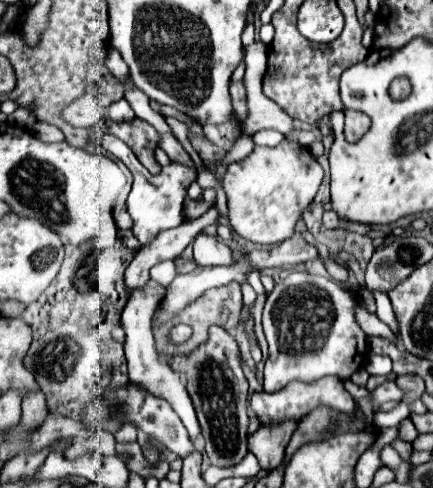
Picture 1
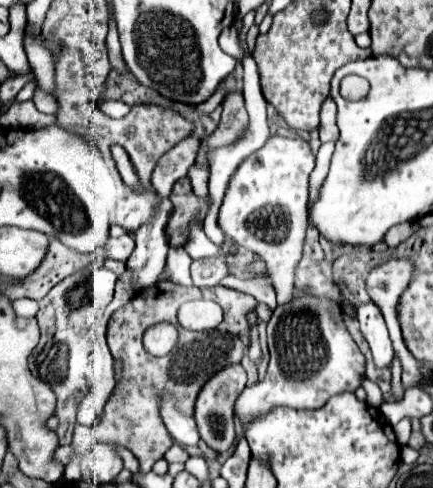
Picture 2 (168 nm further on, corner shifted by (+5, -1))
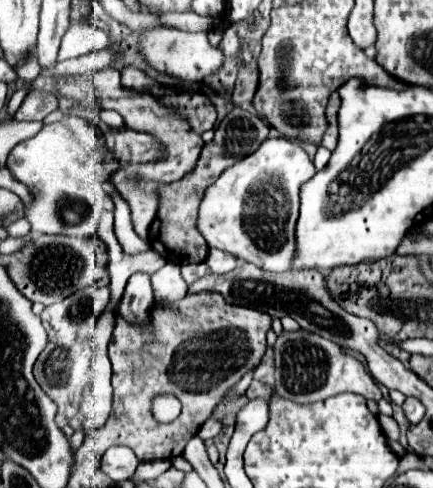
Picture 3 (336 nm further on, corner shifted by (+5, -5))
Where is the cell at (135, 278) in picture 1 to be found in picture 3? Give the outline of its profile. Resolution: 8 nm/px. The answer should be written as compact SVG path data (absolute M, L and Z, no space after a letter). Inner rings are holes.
M209 249L207 253L207 265L213 273L225 273L225 271L233 271L237 267L237 259L221 249Z

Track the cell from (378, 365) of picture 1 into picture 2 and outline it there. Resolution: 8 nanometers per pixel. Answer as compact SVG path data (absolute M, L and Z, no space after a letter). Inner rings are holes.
M365 303L357 309L357 319L361 323L361 333L365 337L365 341L371 347L373 353L373 361L375 365L387 367L393 359L393 345L387 333L387 325L383 321L383 315L379 311L379 307L375 303Z

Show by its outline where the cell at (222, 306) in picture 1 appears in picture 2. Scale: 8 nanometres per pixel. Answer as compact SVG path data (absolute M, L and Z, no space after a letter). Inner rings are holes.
M159 281L153 287L137 293L125 307L117 309L111 315L109 329L107 329L107 343L111 349L113 359L121 361L119 383L115 385L101 423L93 427L95 439L99 443L113 443L123 445L135 453L141 463L141 471L151 471L153 463L159 461L167 449L173 445L169 431L163 425L159 415L159 397L163 393L171 393L175 397L175 407L185 413L193 415L195 401L203 385L221 369L239 363L251 343L251 325L247 315L257 309L257 301L241 291L227 289L227 287L183 287L171 281ZM193 299L211 299L223 307L223 323L219 323L213 331L187 331L177 323L177 309L185 301ZM157 323L171 323L177 333L177 349L169 351L165 357L149 357L143 347L143 333L157 325Z

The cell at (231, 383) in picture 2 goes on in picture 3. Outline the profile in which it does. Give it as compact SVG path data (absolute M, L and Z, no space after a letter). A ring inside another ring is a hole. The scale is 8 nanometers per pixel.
M235 397L235 399L223 399L215 411L213 411L213 417L221 421L221 425L235 425L235 415L237 411L247 403L247 397Z

